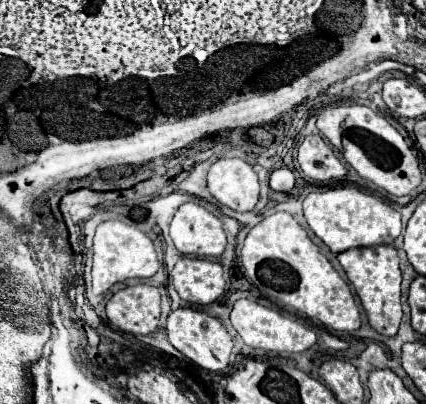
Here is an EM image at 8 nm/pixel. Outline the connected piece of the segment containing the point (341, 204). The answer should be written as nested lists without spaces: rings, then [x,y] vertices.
[[[353,184],[307,194],[307,198],[303,200],[303,212],[315,236],[319,236],[335,254],[359,246],[391,244],[401,234],[401,214],[387,200],[375,194],[361,192]]]

